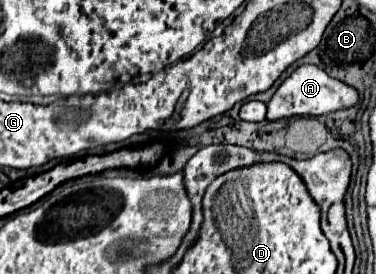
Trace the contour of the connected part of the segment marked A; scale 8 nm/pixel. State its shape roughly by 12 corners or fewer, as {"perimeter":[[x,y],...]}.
{"perimeter":[[298,66],[268,102],[268,120],[352,108],[358,90]]}

